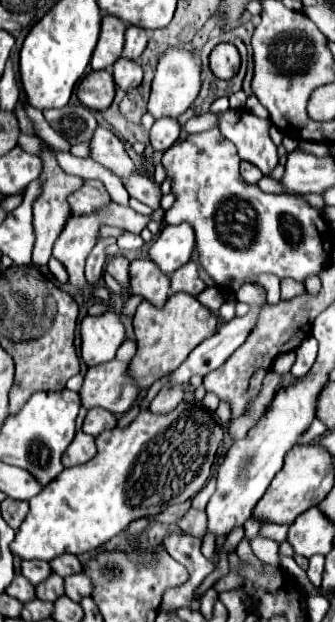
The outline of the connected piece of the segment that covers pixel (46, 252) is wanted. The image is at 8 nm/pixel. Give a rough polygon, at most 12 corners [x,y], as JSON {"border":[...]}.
{"border":[[42,149],[42,195],[34,201],[32,263],[44,267],[70,217],[66,195],[84,179]]}

